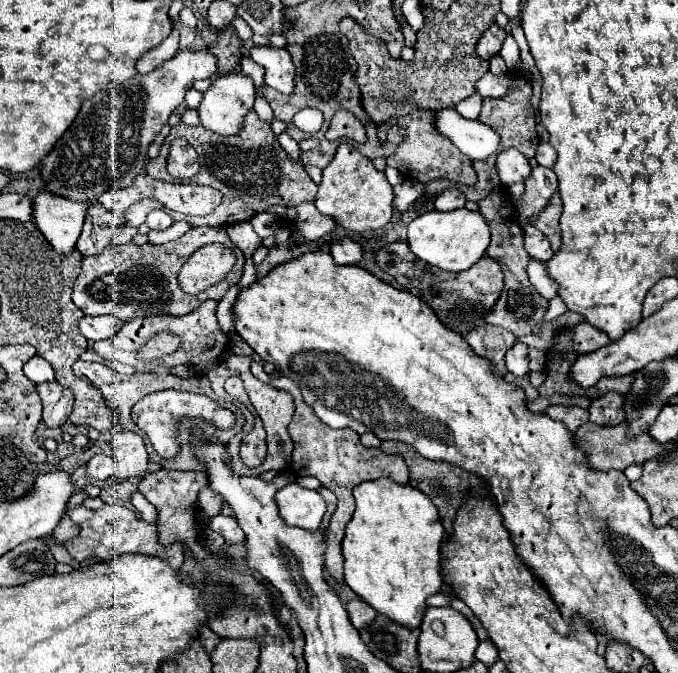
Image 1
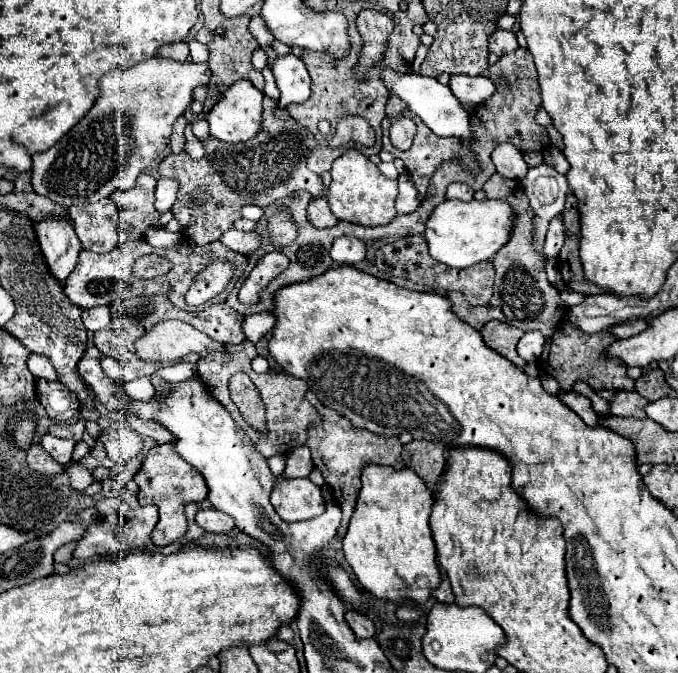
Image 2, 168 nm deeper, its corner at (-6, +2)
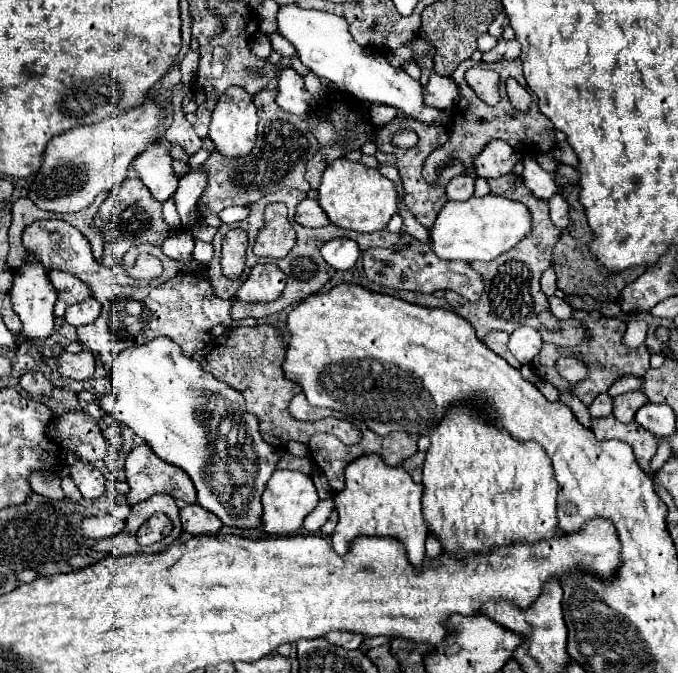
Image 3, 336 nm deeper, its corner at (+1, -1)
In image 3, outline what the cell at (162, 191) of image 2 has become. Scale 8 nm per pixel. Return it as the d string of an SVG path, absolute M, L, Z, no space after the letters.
M160 143L148 147L148 151L144 151L144 155L138 155L138 159L134 159L132 163L132 167L140 173L142 183L150 189L152 197L160 203L168 201L178 187L178 177L170 163L172 157L166 151L166 147Z

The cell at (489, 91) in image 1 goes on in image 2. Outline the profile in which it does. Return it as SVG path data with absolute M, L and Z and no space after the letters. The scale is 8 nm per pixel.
M451 76L449 88L459 102L469 102L473 106L491 98L495 86L485 76Z

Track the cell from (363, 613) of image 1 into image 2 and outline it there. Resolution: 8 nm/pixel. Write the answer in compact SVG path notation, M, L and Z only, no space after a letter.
M347 610L345 612L345 622L347 626L353 630L353 634L357 638L373 638L375 634L375 626L373 622L363 614L363 612L355 612L355 610Z

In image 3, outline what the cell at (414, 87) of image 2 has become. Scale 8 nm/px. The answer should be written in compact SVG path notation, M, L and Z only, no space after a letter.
M294 3L280 5L278 33L296 47L298 57L308 69L312 69L318 77L334 83L340 91L346 91L370 103L390 105L426 125L446 125L450 121L450 115L446 111L424 103L424 85L420 81L412 79L402 67L390 65L384 55L360 47L350 35L344 17L328 11L302 9Z

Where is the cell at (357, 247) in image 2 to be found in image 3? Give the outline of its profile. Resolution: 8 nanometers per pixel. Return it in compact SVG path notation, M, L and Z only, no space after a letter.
M332 239L330 243L324 243L322 257L328 265L332 265L338 271L350 269L360 255L358 243L352 239Z

